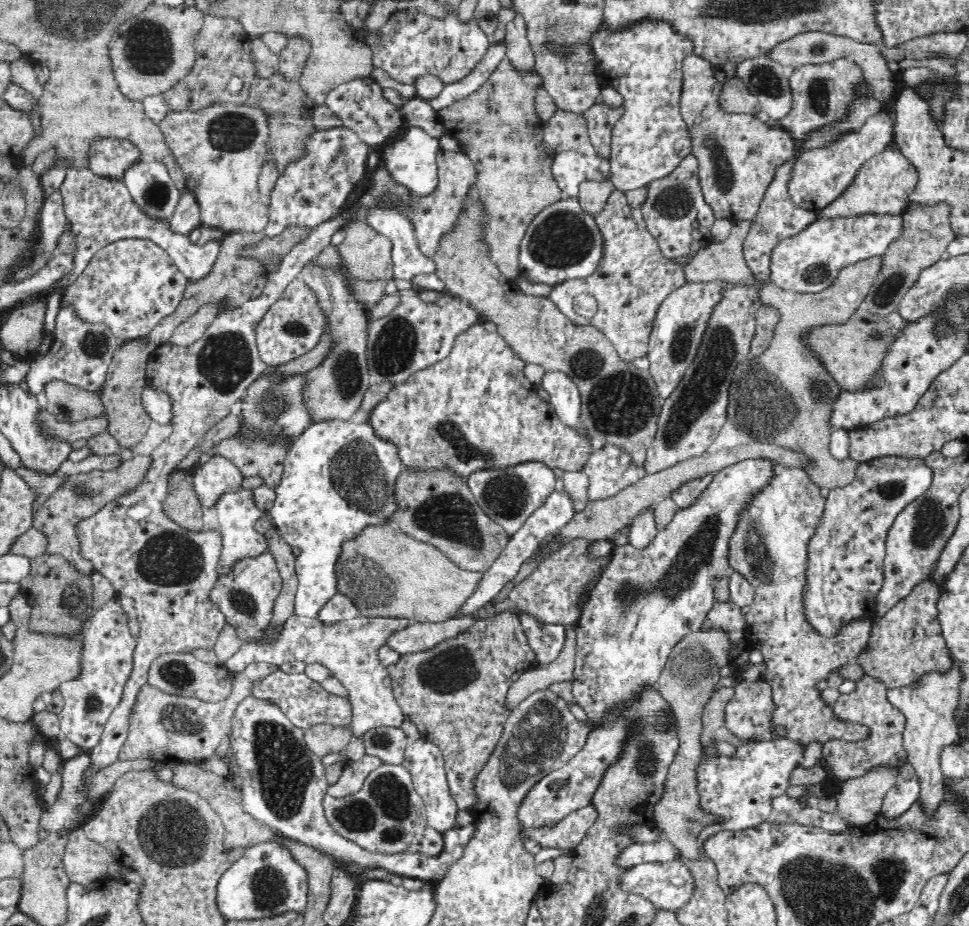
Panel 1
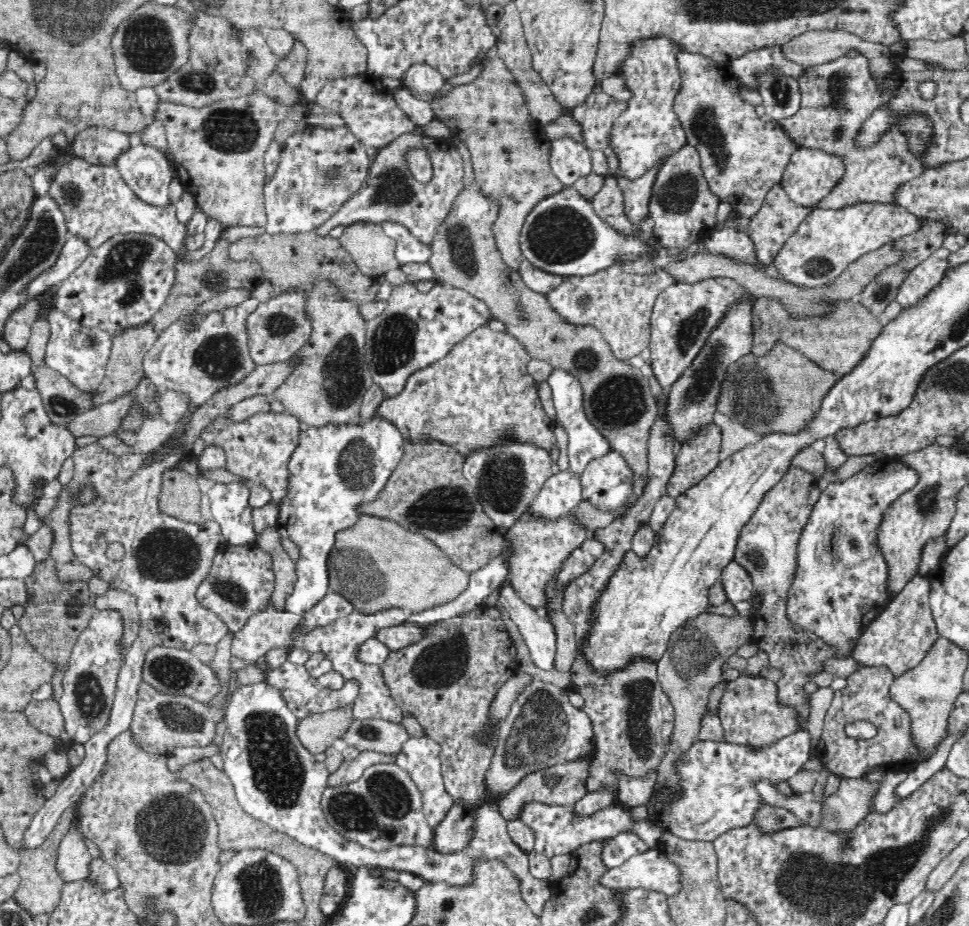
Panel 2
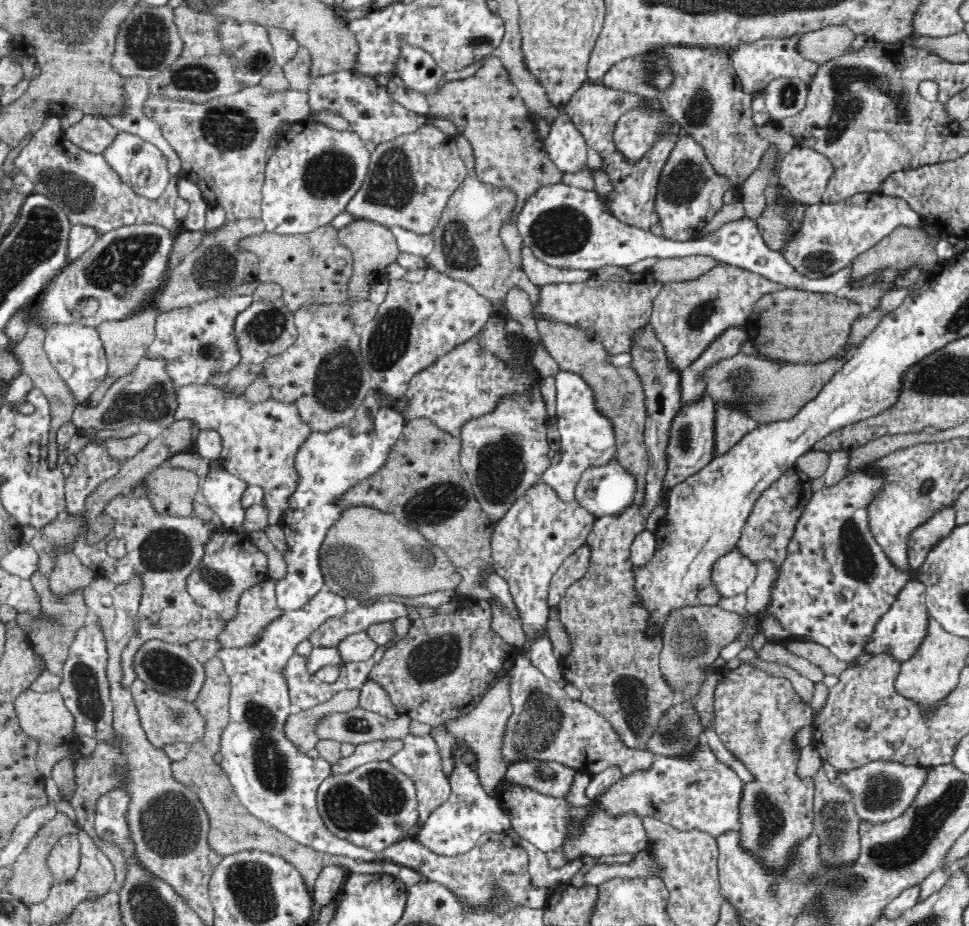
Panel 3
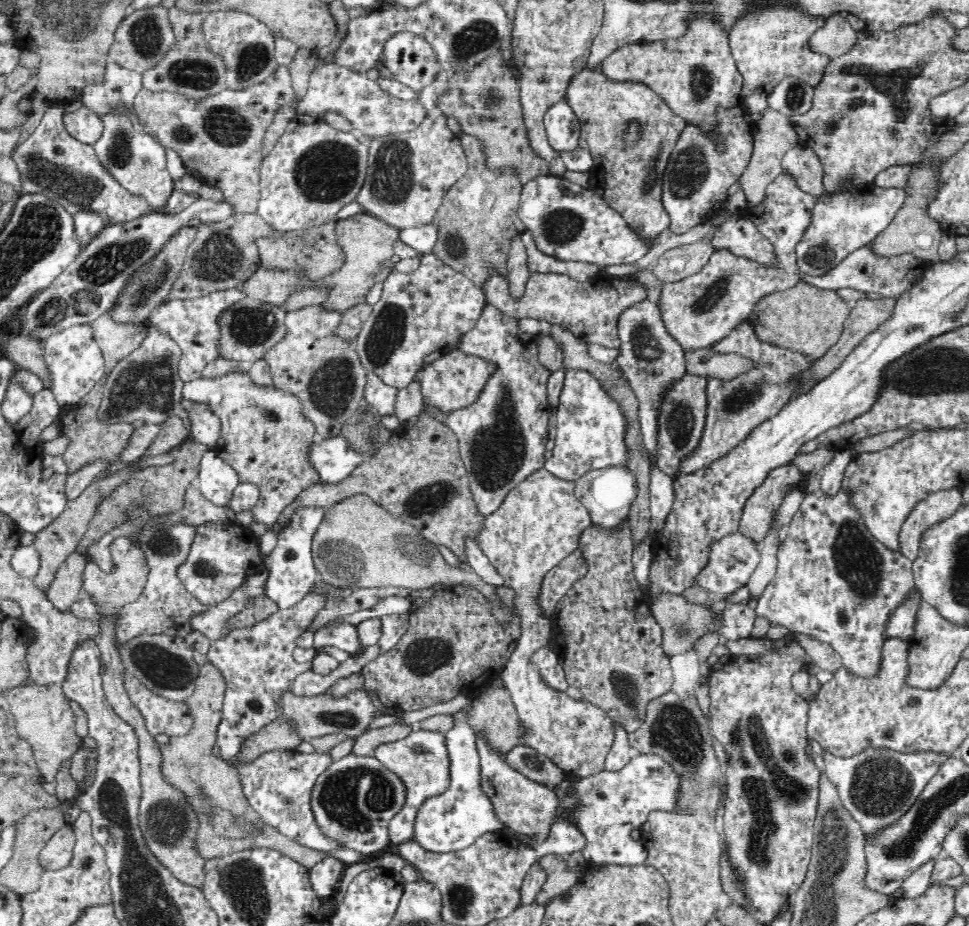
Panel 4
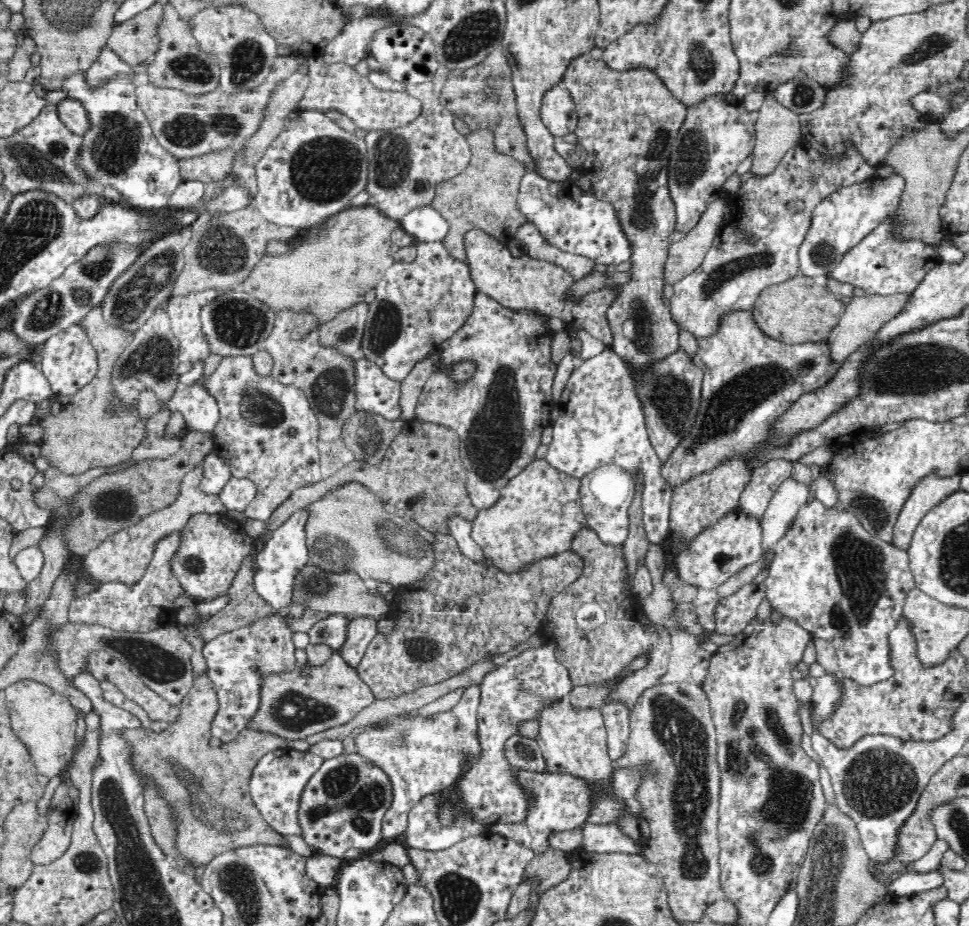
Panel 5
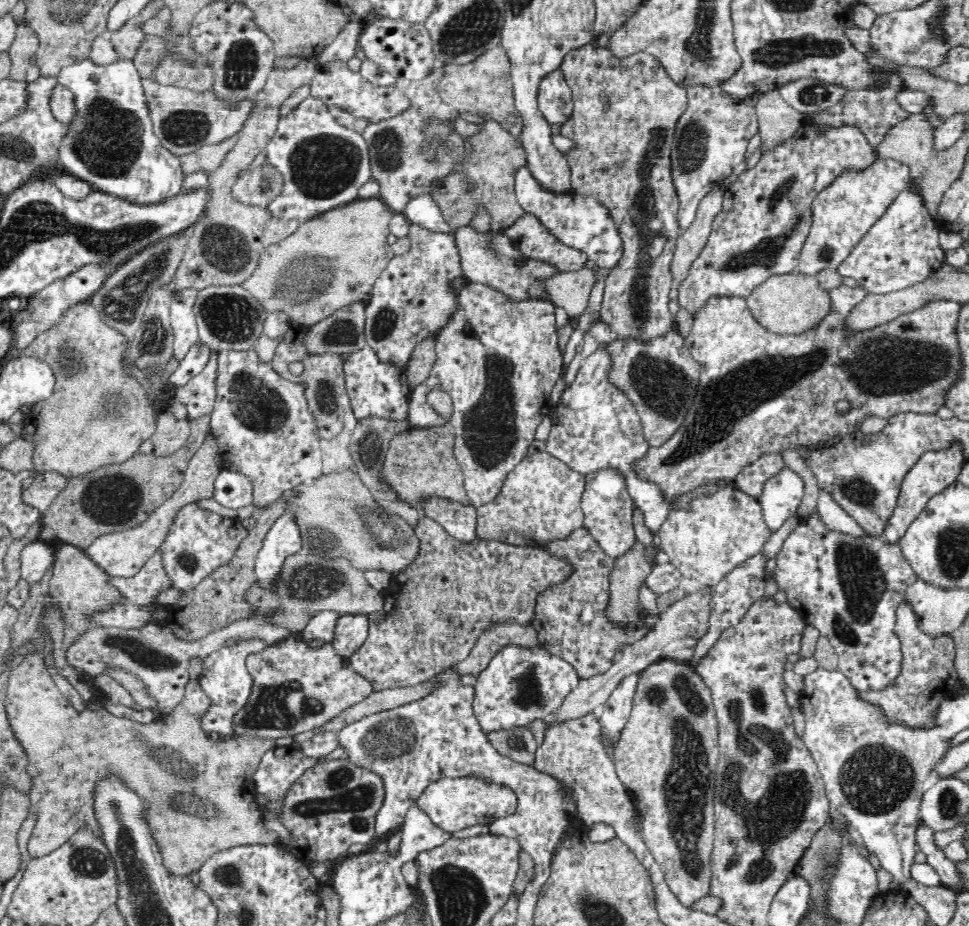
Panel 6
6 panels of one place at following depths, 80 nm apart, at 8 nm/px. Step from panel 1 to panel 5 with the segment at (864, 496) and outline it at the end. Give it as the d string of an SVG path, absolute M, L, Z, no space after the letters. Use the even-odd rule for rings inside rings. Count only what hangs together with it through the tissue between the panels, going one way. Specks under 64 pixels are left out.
M817 498L802 506L793 522L794 524L785 533L785 536L775 545L775 556L769 564L770 574L763 583L765 588L763 597L768 600L771 610L775 610L776 614L789 614L789 617L793 618L804 630L807 630L813 638L822 638L830 642L836 650L840 674L844 677L864 686L874 685L877 682L889 679L894 674L893 650L890 647L889 632L896 626L898 618L904 615L903 606L906 602L906 596L910 593L910 590L915 588L914 576L907 553L895 548L892 543L882 541L878 536L872 537L851 512L841 509L840 506L827 510L827 507Z

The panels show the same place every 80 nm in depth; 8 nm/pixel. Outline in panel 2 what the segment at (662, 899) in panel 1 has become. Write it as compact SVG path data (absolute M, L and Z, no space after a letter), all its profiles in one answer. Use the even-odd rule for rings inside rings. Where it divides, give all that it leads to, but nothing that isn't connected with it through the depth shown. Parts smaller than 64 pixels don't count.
M658 848L632 856L616 868L608 868L600 876L600 883L613 889L616 887L648 887L648 889L664 891L667 897L679 889L677 866L666 860Z

